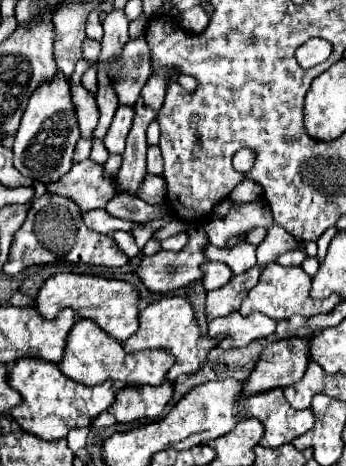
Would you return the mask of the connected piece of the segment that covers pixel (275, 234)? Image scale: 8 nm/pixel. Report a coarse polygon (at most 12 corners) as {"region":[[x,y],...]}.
{"region":[[271,226],[257,248],[257,264],[275,262],[289,250],[303,248],[317,256],[315,242],[295,240],[283,228]]}

